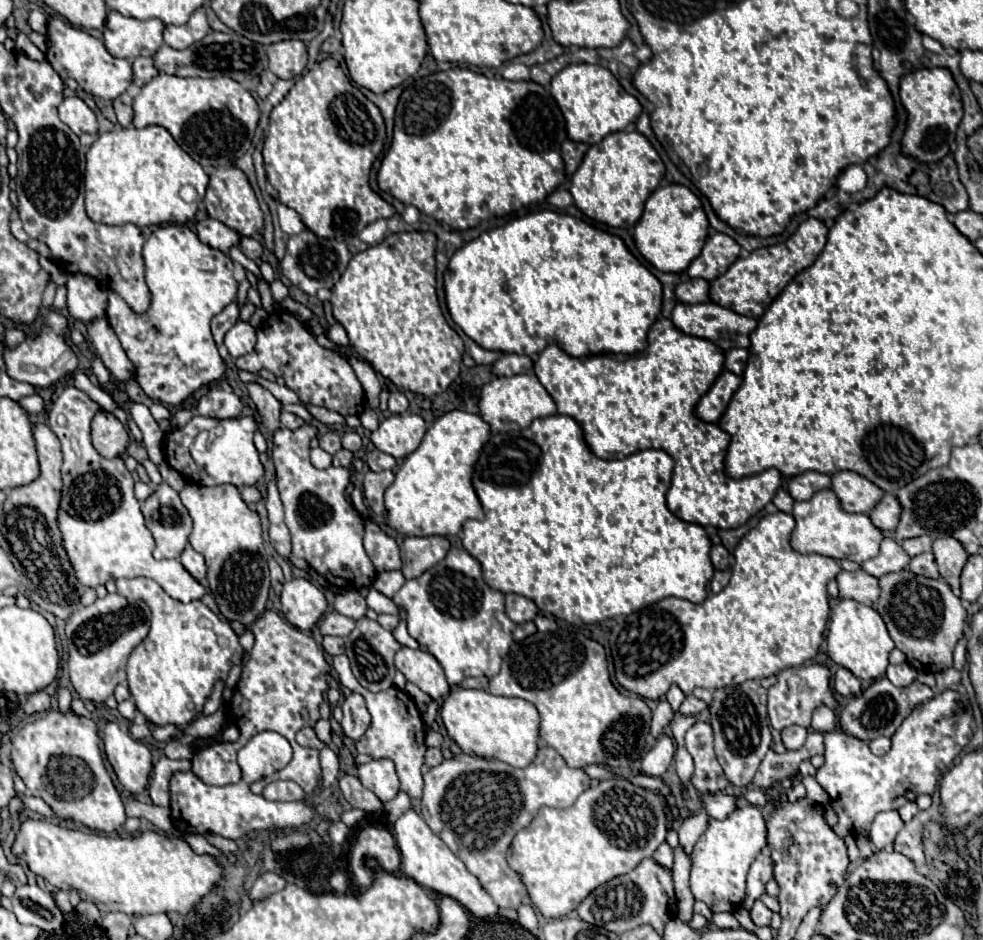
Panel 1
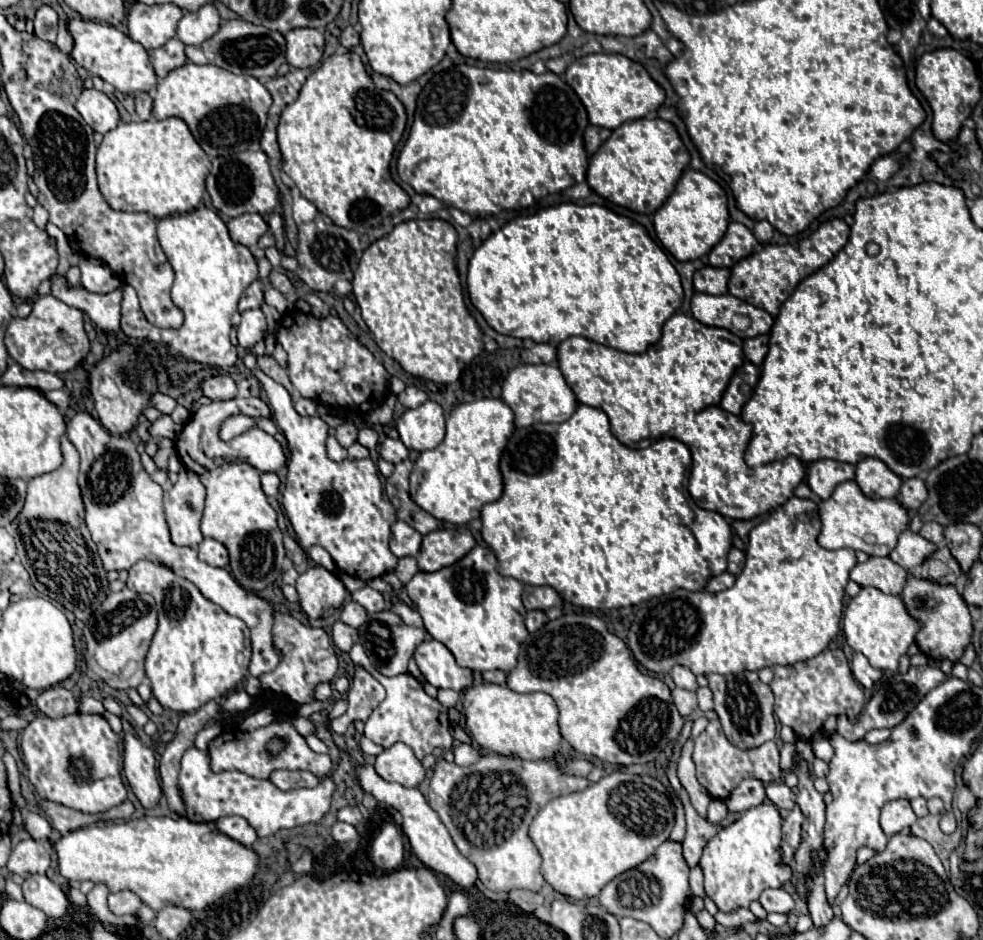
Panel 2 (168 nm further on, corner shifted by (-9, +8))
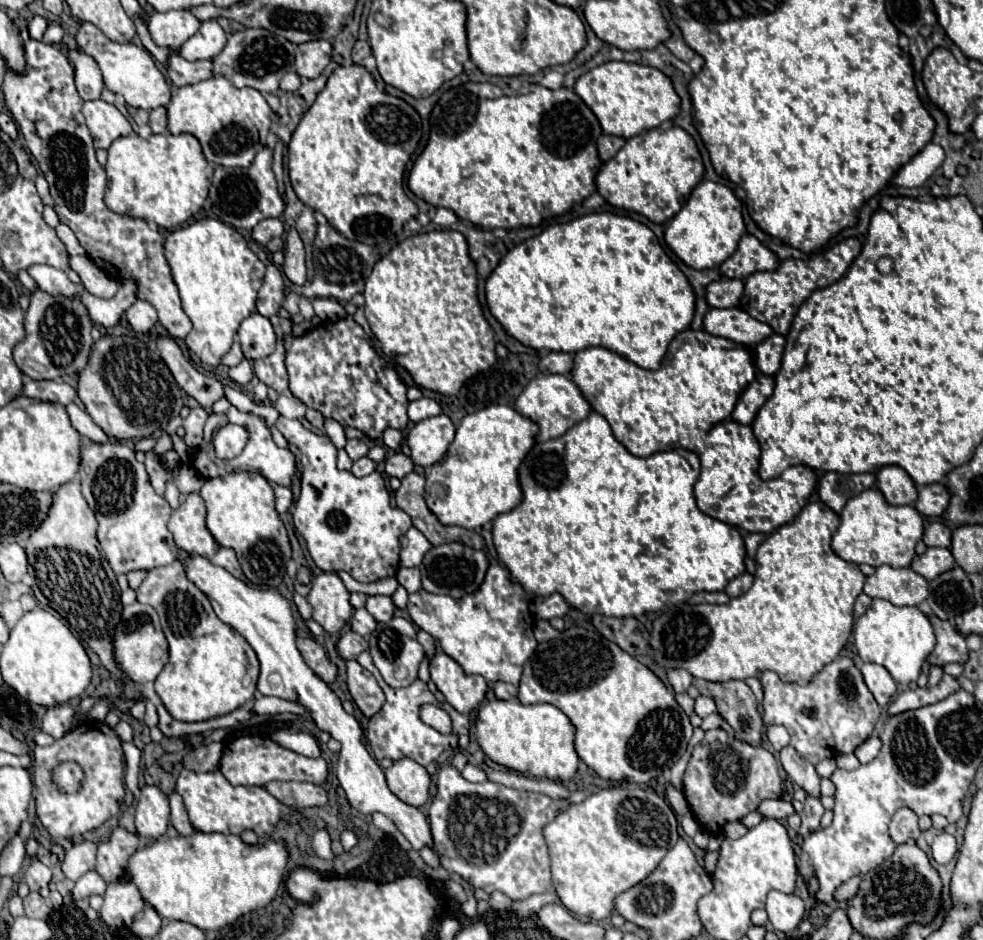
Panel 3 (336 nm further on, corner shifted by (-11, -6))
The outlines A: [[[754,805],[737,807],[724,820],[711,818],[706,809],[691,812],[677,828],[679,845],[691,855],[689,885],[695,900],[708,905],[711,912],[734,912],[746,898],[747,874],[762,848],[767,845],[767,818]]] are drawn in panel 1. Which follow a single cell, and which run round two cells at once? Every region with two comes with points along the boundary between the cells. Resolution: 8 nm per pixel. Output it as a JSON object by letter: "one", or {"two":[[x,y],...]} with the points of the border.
{"A":{"two":[[710,817],[706,829],[695,841],[690,852],[691,854]]}}

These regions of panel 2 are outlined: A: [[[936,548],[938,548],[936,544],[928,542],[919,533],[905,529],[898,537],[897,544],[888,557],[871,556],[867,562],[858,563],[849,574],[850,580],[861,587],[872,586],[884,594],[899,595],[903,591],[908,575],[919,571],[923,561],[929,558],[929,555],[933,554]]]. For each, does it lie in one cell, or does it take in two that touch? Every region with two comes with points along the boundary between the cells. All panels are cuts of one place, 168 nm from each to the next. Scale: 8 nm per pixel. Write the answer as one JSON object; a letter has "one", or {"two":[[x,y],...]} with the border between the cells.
{"A":{"two":[[888,557],[900,565],[912,572]]}}

